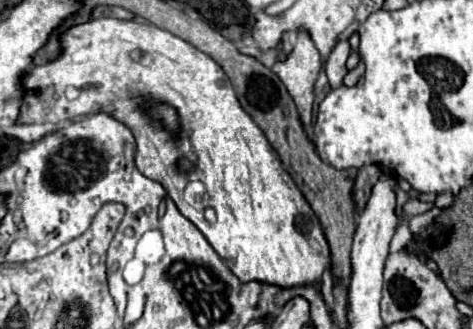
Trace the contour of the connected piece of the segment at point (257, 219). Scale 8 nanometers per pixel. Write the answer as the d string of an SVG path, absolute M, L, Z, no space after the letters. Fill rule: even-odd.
M99 17L99 19L91 19L87 23L81 23L81 25L73 25L69 27L65 33L59 35L59 45L61 45L61 55L53 61L49 61L47 65L31 65L29 71L23 75L21 83L23 83L23 101L19 111L19 117L17 117L17 125L29 125L29 123L63 123L63 121L69 121L73 117L79 117L79 115L89 115L89 113L97 113L97 111L105 111L113 117L117 117L119 121L123 121L125 125L131 127L135 139L137 139L137 153L135 153L135 165L137 169L147 175L149 179L155 179L159 181L165 191L169 193L169 197L173 199L173 203L177 205L177 209L181 211L181 215L185 215L203 235L205 239L211 243L211 247L217 251L219 257L223 257L227 261L227 267L233 271L233 275L241 281L241 283L249 283L249 281L259 281L259 283L265 283L265 285L277 285L281 289L291 289L291 287L317 287L321 285L321 279L323 279L323 273L325 269L331 269L331 249L329 249L329 243L325 239L325 233L321 229L321 223L315 215L315 211L311 209L311 205L307 203L307 199L303 197L303 193L299 191L297 183L291 179L291 175L283 169L277 153L273 151L273 147L267 143L267 137L263 135L263 131L255 125L255 121L243 111L243 107L239 105L237 97L235 97L235 91L231 87L231 81L225 79L225 73L223 69L203 51L191 47L191 43L179 39L177 35L165 31L165 29L159 29L155 25L139 25L139 23L133 23L133 21L121 21L121 19L111 19L111 17ZM73 87L79 91L79 97L69 97L67 95L67 89ZM147 101L165 101L169 105L173 105L177 111L179 111L179 119L181 119L181 139L179 141L171 141L169 133L165 133L157 123L151 123L149 117L139 111L141 103L147 103ZM205 207L213 207L215 213L217 213L217 221L215 223L207 223L205 217L203 217L203 211Z

